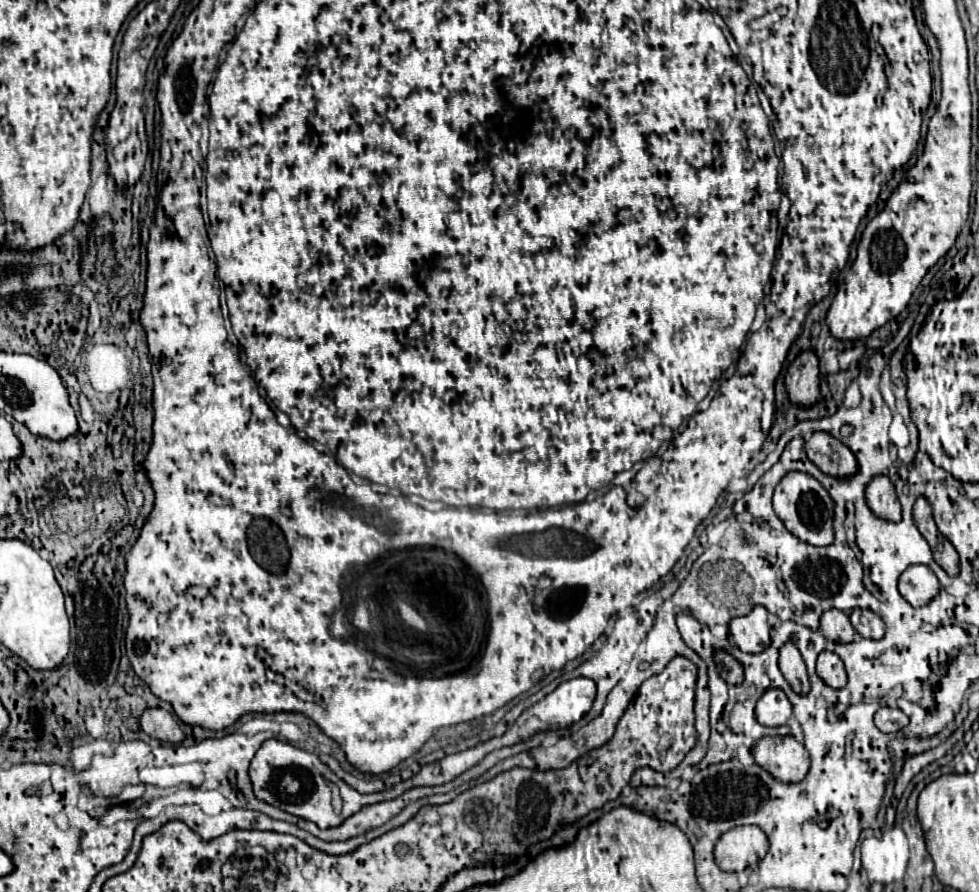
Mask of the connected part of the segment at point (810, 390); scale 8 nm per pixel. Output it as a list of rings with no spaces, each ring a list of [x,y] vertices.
[[[812,350],[802,352],[788,368],[785,375],[785,387],[792,404],[800,408],[810,408],[820,400],[820,382],[818,382],[818,358]]]

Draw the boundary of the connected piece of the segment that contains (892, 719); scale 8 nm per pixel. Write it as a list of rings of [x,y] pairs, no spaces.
[[[884,706],[875,713],[874,723],[880,731],[886,734],[896,734],[904,726],[908,726],[908,716],[898,708]]]

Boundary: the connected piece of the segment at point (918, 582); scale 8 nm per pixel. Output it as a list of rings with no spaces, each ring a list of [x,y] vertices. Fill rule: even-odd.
[[[908,566],[900,574],[898,590],[914,608],[918,608],[928,604],[938,594],[940,586],[938,578],[928,566]]]

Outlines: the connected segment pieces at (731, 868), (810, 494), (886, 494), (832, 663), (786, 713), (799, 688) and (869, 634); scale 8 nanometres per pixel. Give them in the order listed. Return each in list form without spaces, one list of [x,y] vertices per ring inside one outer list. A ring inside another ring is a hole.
[[[736,826],[716,842],[714,860],[724,872],[738,872],[760,862],[766,852],[768,838],[758,826]]]
[[[804,472],[786,474],[774,492],[774,510],[778,518],[798,540],[812,546],[828,546],[834,542],[832,504],[834,502],[830,494],[822,488],[822,484]]]
[[[876,476],[868,488],[866,488],[866,502],[870,506],[870,510],[882,518],[882,520],[890,520],[890,522],[900,522],[902,514],[900,514],[900,502],[896,496],[896,490],[892,486],[892,482],[888,480],[888,476]]]
[[[830,650],[820,652],[818,662],[816,662],[816,672],[832,688],[846,686],[846,668],[844,668],[842,660]]]
[[[778,688],[766,690],[756,704],[756,720],[764,726],[782,726],[788,724],[792,716],[792,704],[786,694]]]
[[[784,644],[780,650],[780,670],[784,678],[790,682],[792,690],[800,696],[806,696],[810,692],[810,682],[808,682],[808,672],[806,664],[794,644]]]
[[[856,608],[850,616],[852,626],[856,628],[856,632],[862,638],[872,638],[872,640],[880,640],[884,636],[884,622],[878,614],[874,614],[872,610],[860,610]]]

